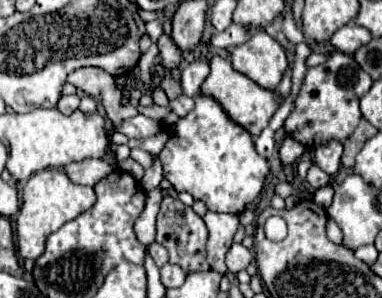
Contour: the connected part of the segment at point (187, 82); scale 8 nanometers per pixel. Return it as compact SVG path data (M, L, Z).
M208 59L190 63L190 65L182 71L182 79L180 79L180 85L182 85L184 95L194 97L194 95L200 91L200 85L202 85L202 81L208 77L208 73L210 73Z

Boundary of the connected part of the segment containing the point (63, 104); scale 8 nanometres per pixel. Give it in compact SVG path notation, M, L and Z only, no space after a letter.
M74 93L74 95L68 95L68 97L60 97L58 101L58 109L64 113L64 115L70 115L72 111L76 111L80 105L80 97Z

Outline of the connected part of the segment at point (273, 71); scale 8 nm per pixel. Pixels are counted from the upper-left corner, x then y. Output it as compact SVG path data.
M260 29L232 51L232 67L260 87L274 91L288 69L288 61L280 43Z

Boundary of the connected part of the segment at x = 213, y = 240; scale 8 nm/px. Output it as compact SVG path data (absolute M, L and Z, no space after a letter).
M208 211L204 215L204 223L210 231L208 263L212 265L214 271L224 275L227 273L227 267L224 265L224 255L230 249L232 237L236 235L236 231L240 227L240 219L238 219L238 215L232 215L232 213Z

